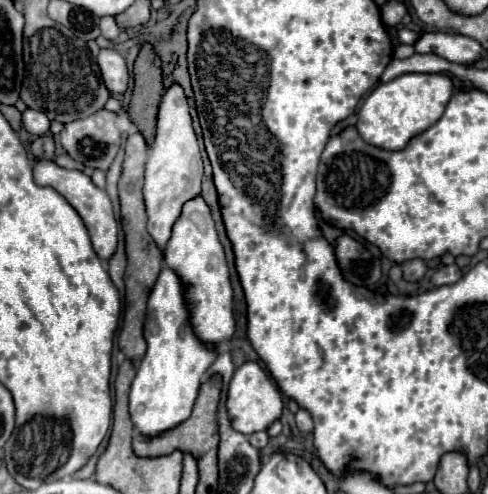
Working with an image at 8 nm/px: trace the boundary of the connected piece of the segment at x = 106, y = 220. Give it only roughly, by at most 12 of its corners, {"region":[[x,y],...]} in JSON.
{"region":[[34,160],[34,180],[52,186],[84,220],[102,260],[118,244],[112,202],[84,172]]}

